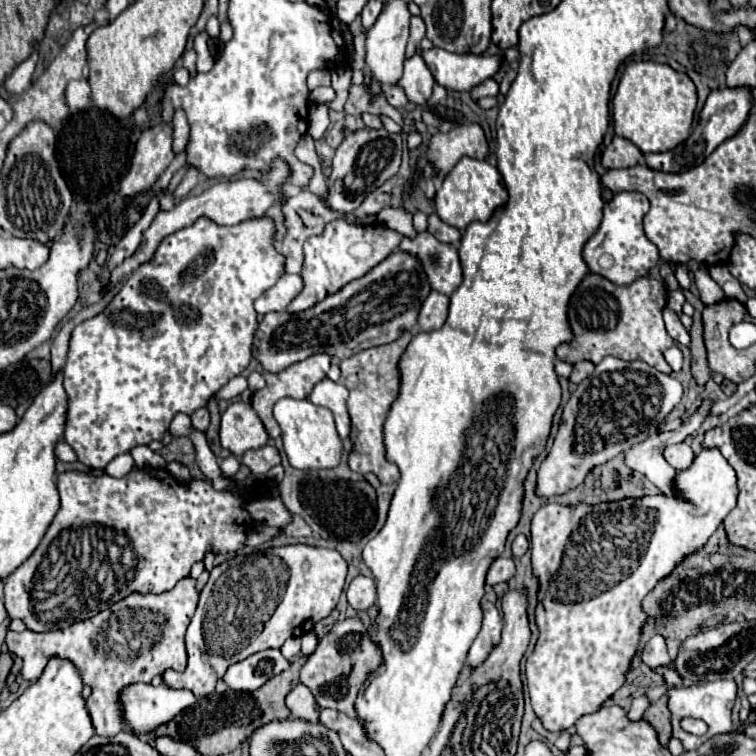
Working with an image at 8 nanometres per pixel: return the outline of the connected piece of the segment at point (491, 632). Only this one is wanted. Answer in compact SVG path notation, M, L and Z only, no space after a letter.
M483 602L483 628L477 634L477 638L469 650L469 656L467 656L467 662L471 666L479 666L489 656L489 652L499 644L501 626L503 626L503 620L501 620L495 604Z

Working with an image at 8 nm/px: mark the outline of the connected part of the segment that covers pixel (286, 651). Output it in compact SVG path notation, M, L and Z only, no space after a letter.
M289 638L283 646L281 646L281 652L283 652L283 656L285 658L293 658L293 656L297 656L299 652L301 652L301 646L299 646L299 638Z

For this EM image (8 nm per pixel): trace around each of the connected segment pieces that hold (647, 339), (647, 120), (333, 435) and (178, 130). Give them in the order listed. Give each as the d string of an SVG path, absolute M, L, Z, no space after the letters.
M587 274L583 278L583 282L579 284L579 288L575 290L571 304L569 304L569 324L571 330L575 334L575 338L567 344L561 344L557 348L557 358L575 364L579 360L591 360L593 364L599 364L605 356L615 356L621 360L643 360L649 366L657 368L659 372L671 372L671 366L665 362L663 358L663 350L673 346L673 338L667 334L665 326L663 326L663 308L667 304L667 292L665 286L649 276L637 278L633 284L629 286L617 286L613 282L609 282L607 278L599 276L599 274Z
M631 62L613 96L613 128L617 136L631 140L643 154L667 152L687 140L695 106L697 92L687 74L657 62Z
M281 398L273 408L273 416L281 426L283 448L293 468L319 470L319 468L335 468L339 464L343 444L333 422L333 412L329 408L315 406L309 400Z
M177 110L175 118L173 118L173 146L175 146L175 154L183 152L189 140L189 126L187 126L187 118L183 114L183 110Z

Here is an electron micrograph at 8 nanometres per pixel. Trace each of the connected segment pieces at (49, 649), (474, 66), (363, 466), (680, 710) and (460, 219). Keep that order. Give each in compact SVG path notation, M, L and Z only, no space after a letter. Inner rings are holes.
M187 576L183 580L177 582L177 586L169 592L163 594L139 594L133 592L127 598L115 602L113 606L101 610L97 616L75 622L63 630L51 630L51 632L31 632L31 630L23 630L23 632L7 632L7 648L11 654L23 658L23 668L21 668L21 676L29 682L35 682L41 672L45 670L47 662L55 656L65 658L69 662L73 662L73 666L77 668L83 684L91 686L91 696L85 700L87 710L91 714L91 722L95 728L95 734L99 736L115 736L117 732L123 730L123 720L121 720L121 706L113 704L113 696L119 694L119 690L131 682L151 682L157 674L163 674L165 670L175 670L175 672L183 672L187 666L187 652L185 652L185 630L193 618L193 612L197 608L197 600L199 600L199 592L197 592L197 580Z
M441 48L423 50L423 60L431 70L435 82L447 90L465 92L481 84L485 78L497 74L501 56L475 56L475 54L453 54Z
M403 332L403 336L395 342L363 350L339 364L341 366L339 384L343 384L349 390L347 408L351 414L351 442L353 442L353 450L349 454L349 468L359 474L373 472L381 480L381 484L393 484L399 480L399 468L387 462L385 458L383 422L391 402L397 398L399 392L397 362L409 342L411 342L411 334Z
M715 680L715 682L705 682L697 686L687 686L687 688L671 688L667 690L669 694L669 710L671 710L671 722L673 722L673 736L677 736L685 750L697 750L707 738L713 738L715 734L727 734L733 732L731 724L731 710L737 698L737 684L735 680ZM683 718L699 718L703 720L709 730L703 736L693 736L681 728Z
M463 156L455 168L445 176L441 188L435 194L435 210L439 218L459 230L465 230L469 222L479 220L487 222L493 218L495 210L503 208L507 202L507 190L503 186L503 178L495 166L485 160L475 160Z

